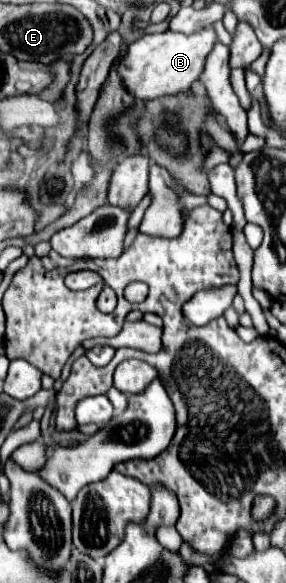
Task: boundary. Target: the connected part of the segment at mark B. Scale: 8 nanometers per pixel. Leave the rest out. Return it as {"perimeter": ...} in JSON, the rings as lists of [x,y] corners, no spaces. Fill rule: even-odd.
{"perimeter":[[[201,29],[193,35],[183,33],[157,33],[157,35],[143,35],[141,39],[133,41],[125,53],[125,57],[119,63],[119,77],[123,87],[141,101],[149,101],[161,95],[177,95],[191,89],[193,81],[199,79],[205,57],[215,45],[215,31],[213,29]]]}

